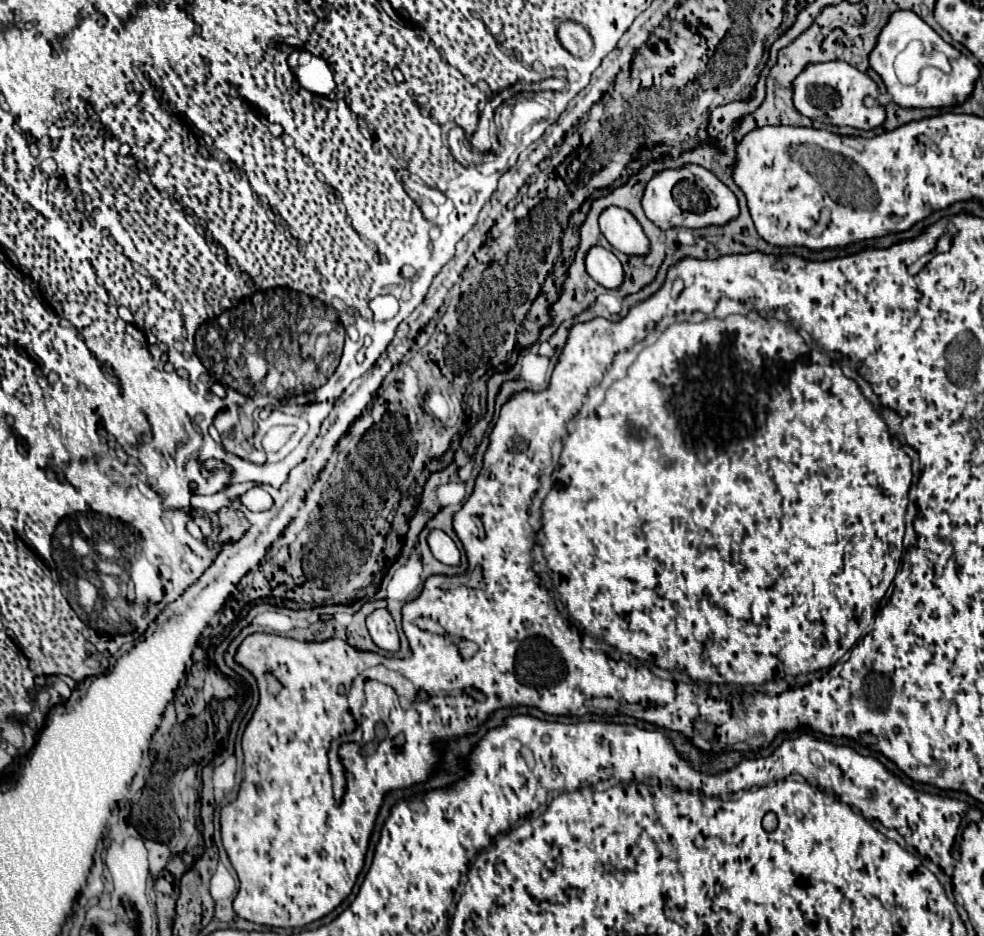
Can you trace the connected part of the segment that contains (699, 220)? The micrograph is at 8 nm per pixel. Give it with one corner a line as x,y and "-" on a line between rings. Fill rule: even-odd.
686,163
680,169
662,169
648,181
642,197
646,217
660,229
670,227
706,227
724,225
738,215
736,195
708,169

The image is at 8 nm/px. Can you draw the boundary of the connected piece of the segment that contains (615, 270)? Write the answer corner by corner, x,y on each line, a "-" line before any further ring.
594,245
592,249
588,249
584,263
586,263
586,271
590,273
590,277
606,289
616,289
624,279
622,263
616,259
612,251
600,245

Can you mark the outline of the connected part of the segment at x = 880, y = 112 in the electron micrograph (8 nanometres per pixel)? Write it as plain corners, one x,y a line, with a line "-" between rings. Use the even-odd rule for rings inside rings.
826,61
826,63
812,63
806,65
798,77
792,81
792,103
796,105
796,111
802,113
808,119
816,119
820,123
828,125
850,125
856,129
874,129
884,119
884,107
866,107
864,97
878,97
876,83
860,73
856,67
844,63
844,61

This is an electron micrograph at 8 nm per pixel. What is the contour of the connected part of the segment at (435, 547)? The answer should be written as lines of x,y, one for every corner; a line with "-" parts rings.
432,529
428,535
428,545
430,545
430,549
438,561
442,561
446,565
458,565
460,563
460,551
444,531

